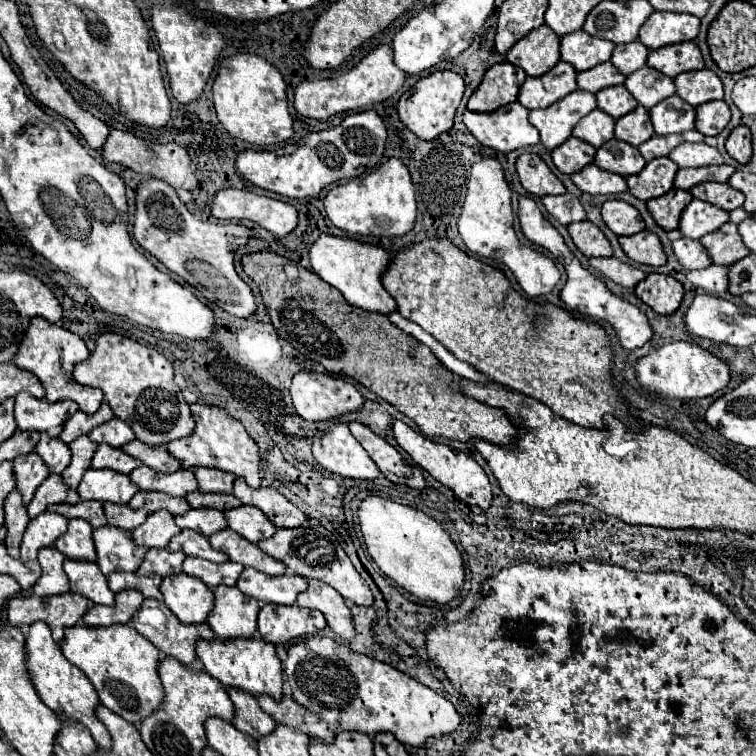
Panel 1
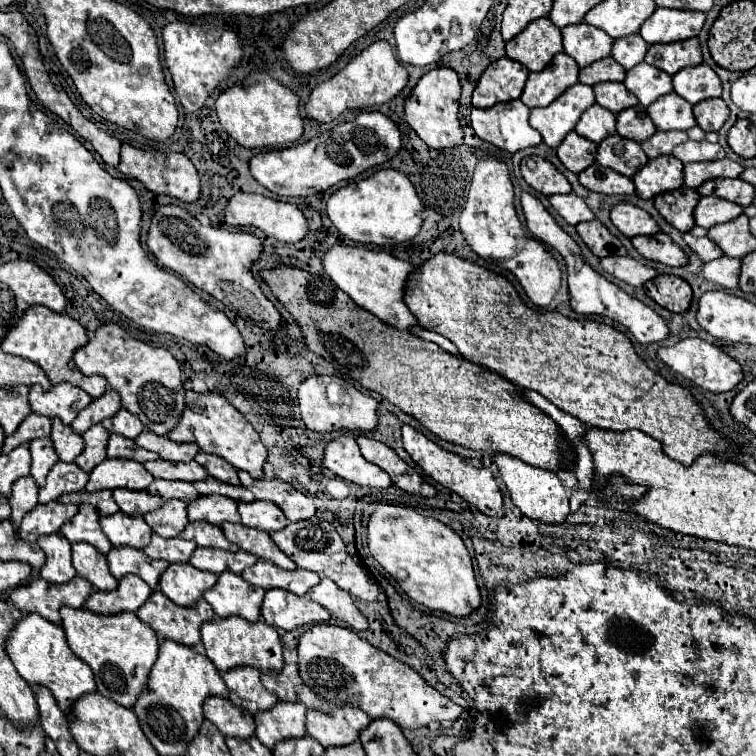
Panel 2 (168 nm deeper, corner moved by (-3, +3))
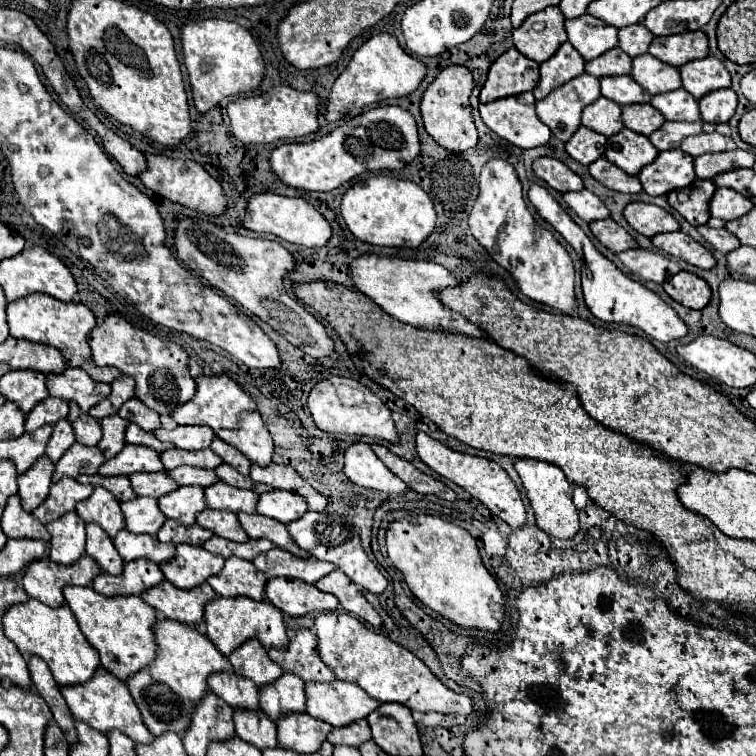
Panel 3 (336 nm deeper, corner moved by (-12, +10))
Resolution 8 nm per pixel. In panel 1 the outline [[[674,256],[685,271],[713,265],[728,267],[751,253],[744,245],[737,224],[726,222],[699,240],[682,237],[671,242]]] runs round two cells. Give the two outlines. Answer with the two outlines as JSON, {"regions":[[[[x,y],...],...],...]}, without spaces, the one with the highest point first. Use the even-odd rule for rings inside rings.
{"regions":[[[[726,222],[713,233],[699,239],[713,265],[728,267],[751,253],[744,245],[737,224]]],[[[682,237],[671,242],[674,256],[685,271],[704,269],[712,264],[699,240]]]]}

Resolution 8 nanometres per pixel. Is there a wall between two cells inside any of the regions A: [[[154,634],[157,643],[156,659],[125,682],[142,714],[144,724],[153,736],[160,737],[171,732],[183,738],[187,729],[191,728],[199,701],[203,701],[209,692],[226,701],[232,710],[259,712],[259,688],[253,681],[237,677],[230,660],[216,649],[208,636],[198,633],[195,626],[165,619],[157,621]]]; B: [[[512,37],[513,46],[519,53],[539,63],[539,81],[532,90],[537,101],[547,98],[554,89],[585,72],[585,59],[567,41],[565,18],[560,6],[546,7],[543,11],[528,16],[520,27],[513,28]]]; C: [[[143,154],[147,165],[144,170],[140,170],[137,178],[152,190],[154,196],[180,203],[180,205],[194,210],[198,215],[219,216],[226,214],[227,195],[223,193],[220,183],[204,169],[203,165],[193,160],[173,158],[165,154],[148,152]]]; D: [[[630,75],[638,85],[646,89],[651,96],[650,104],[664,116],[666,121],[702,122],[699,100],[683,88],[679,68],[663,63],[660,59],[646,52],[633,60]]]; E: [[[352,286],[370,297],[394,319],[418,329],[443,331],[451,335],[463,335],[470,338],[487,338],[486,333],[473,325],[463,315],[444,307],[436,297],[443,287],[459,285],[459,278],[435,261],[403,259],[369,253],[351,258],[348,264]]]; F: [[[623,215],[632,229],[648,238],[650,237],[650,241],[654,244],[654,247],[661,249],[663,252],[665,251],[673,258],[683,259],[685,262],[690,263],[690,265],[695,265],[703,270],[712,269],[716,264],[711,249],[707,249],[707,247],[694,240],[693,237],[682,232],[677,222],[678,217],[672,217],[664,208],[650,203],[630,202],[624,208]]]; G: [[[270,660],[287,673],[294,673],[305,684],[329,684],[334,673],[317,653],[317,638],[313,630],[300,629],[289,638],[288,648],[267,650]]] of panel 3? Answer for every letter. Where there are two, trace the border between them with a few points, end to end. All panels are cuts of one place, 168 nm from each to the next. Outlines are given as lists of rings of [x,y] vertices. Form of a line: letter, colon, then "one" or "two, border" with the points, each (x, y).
A: two, border (232, 672), (214, 672), (206, 681), (209, 691)
B: two, border (566, 41), (553, 54), (539, 64)
C: one
D: two, border (682, 88), (660, 92), (651, 96)
E: one
F: two, border (679, 230), (659, 232), (650, 238)
G: one

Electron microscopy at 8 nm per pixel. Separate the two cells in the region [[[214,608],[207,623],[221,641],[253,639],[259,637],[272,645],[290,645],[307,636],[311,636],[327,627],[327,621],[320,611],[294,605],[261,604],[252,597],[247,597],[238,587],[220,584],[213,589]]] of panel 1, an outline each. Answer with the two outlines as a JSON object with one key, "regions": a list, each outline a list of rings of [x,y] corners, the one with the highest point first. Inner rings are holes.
{"regions":[[[[220,584],[213,589],[214,608],[207,623],[221,641],[258,637],[257,619],[262,606],[238,587]]],[[[263,604],[257,619],[258,637],[272,645],[290,645],[327,627],[320,611],[294,605]]]]}

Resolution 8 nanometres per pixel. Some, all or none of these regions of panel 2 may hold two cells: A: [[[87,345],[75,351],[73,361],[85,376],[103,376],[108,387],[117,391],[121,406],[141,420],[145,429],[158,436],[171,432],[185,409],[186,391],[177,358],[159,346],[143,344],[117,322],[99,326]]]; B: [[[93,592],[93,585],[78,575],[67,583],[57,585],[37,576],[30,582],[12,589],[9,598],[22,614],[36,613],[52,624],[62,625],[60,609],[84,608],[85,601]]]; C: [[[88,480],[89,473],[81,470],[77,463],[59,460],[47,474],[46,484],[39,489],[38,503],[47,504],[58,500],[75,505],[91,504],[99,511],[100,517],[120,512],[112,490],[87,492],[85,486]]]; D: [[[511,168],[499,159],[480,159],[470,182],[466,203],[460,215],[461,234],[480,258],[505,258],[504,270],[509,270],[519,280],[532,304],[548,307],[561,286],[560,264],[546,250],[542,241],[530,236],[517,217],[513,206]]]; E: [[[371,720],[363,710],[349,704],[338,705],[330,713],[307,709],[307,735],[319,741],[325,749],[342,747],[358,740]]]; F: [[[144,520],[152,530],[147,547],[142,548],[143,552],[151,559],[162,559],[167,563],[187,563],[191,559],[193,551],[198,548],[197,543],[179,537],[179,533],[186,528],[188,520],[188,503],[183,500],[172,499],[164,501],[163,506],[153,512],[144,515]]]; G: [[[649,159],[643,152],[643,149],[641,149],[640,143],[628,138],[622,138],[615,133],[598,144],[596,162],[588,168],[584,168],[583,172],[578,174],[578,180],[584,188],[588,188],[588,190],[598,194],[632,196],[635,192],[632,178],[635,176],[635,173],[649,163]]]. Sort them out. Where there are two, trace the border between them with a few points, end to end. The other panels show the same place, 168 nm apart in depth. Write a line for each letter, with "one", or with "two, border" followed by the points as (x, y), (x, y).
A: one
B: one
C: two, border (84, 490), (63, 493), (58, 499)
D: one
E: one
F: two, border (152, 533), (154, 532), (162, 537), (178, 537)
G: two, border (596, 161), (614, 169), (631, 179)

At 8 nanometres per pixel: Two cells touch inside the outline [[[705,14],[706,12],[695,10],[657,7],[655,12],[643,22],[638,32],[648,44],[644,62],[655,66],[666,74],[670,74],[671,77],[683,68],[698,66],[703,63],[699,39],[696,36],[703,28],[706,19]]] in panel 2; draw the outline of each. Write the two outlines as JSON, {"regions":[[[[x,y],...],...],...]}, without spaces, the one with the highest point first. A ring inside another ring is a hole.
{"regions":[[[[657,7],[643,22],[639,35],[648,45],[678,42],[699,35],[706,12]]],[[[697,37],[678,42],[648,45],[644,62],[673,77],[683,68],[703,63],[701,48]]]]}

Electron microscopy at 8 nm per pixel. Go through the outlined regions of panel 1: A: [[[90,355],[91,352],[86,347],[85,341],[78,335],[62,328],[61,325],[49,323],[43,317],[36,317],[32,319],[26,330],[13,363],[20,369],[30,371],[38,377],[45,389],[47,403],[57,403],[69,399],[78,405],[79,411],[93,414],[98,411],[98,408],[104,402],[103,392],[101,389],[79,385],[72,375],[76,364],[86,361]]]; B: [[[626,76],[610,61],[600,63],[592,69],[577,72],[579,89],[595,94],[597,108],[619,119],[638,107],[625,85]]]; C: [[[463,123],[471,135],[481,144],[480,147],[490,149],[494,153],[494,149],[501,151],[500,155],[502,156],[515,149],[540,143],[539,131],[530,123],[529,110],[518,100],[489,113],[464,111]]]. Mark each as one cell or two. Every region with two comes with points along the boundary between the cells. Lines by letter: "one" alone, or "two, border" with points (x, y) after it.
A: one
B: two, border (622, 85), (605, 86), (594, 93)
C: one

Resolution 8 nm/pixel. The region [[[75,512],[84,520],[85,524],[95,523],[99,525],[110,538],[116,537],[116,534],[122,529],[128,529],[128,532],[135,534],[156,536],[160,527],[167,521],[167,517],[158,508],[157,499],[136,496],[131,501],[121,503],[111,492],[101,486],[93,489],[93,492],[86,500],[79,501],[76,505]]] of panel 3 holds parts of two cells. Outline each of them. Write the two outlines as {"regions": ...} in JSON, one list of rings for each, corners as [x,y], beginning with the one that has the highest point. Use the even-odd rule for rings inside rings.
{"regions":[[[[97,486],[86,500],[79,501],[75,512],[85,524],[99,525],[110,538],[116,537],[119,531],[125,529],[120,502],[104,487]]],[[[139,497],[120,502],[121,513],[124,514],[124,528],[135,534],[155,535],[163,523],[167,521],[158,508],[157,499]]]]}

